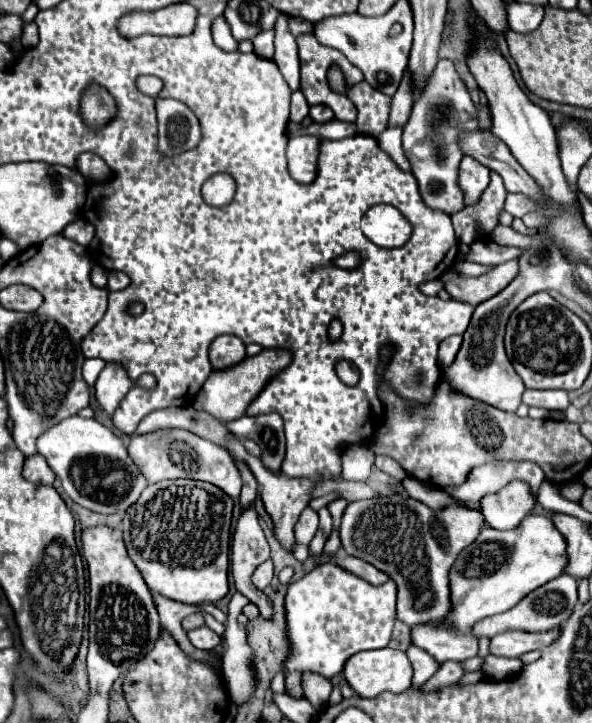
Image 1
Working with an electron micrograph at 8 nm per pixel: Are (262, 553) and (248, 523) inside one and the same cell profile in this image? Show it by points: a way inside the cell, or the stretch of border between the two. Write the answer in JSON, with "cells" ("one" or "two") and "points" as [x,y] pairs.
{"cells":"one","points":[[261,543]]}

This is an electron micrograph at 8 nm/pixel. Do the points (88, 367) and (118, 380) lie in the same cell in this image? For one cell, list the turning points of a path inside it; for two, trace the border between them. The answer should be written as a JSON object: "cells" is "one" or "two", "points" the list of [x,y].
{"cells":"two","points":[[94,386],[96,384],[96,381],[98,380],[99,374],[103,371],[103,368],[106,366],[106,363]]}

